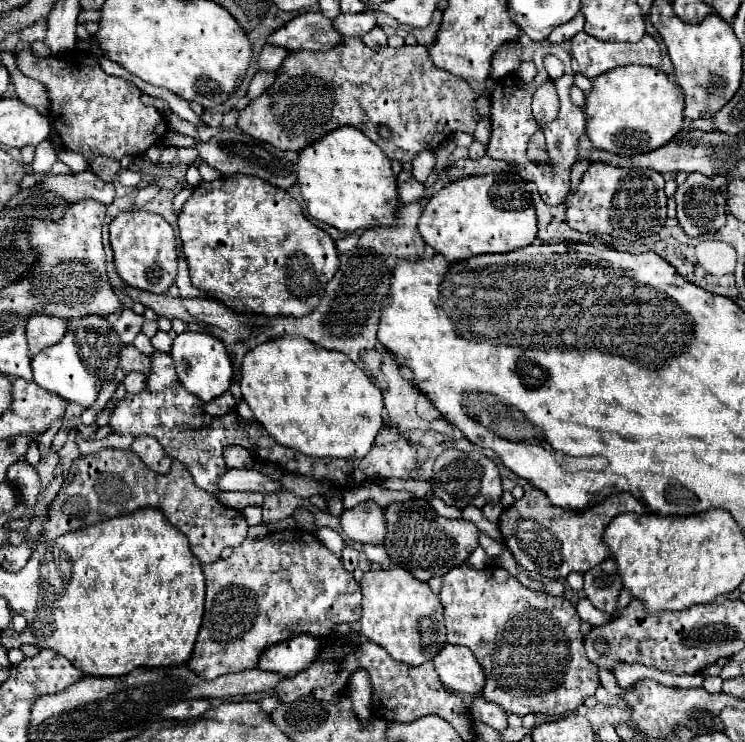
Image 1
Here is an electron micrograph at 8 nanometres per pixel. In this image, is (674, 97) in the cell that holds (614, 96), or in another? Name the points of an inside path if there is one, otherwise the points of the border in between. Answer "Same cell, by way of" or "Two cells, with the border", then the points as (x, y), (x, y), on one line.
Same cell, by way of (644, 100)

